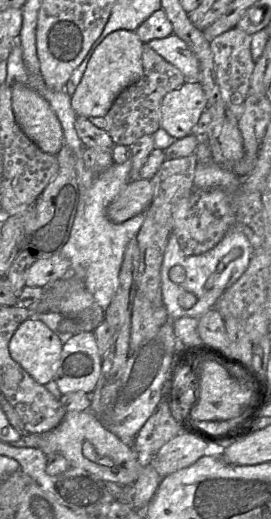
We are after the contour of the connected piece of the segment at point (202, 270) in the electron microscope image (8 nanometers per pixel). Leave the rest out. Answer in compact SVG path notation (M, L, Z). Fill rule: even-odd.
M234 225L216 246L200 255L186 255L176 235L171 232L161 266L161 292L170 319L199 318L213 309L223 292L239 280L247 270L254 251L254 247L237 225ZM177 265L182 266L186 273L186 278L181 283L174 283L169 277L170 269ZM183 292L191 292L197 297L197 302L190 309L184 309L179 304L178 299Z

